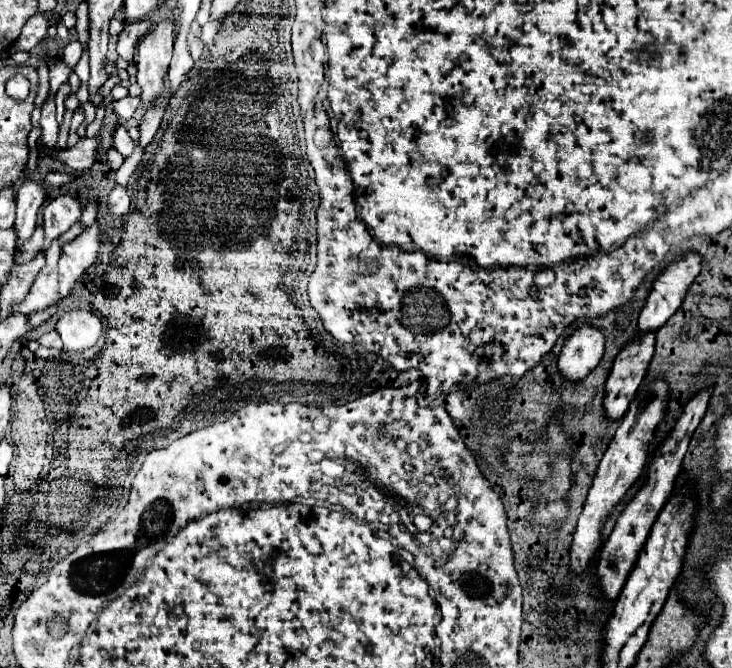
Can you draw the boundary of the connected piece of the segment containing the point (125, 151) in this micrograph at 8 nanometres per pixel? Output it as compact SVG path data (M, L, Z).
M119 126L119 128L115 130L115 134L113 134L113 146L115 146L115 150L119 150L125 158L133 152L135 142L133 142L131 136L127 134L127 126Z

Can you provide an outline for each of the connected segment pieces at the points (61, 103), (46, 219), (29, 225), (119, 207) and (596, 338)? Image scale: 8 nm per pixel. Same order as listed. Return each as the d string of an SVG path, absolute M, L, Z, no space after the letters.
M63 84L61 88L59 88L59 92L57 92L57 96L55 96L55 104L56 104L56 119L61 125L63 123L63 118L65 114L65 98L67 98L67 94L71 92L71 86L69 84Z
M61 194L53 198L43 210L43 226L47 234L47 242L59 238L81 218L81 202L73 194Z
M23 182L17 190L17 220L15 234L17 246L23 246L35 232L37 226L37 210L45 200L45 188L37 182Z
M117 184L117 186L111 190L111 194L109 194L109 210L111 210L113 214L121 216L121 214L127 214L129 208L131 208L131 198L129 198L129 194L127 194L127 188Z
M583 326L575 330L563 344L557 360L559 374L567 382L579 382L599 364L605 350L605 338L597 328Z

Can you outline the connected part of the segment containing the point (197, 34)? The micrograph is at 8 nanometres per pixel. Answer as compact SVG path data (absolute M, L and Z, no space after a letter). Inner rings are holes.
M195 20L191 24L191 30L189 30L189 38L187 38L187 44L189 44L189 50L191 50L191 56L193 60L197 60L203 52L203 40L201 40L201 26L199 22Z

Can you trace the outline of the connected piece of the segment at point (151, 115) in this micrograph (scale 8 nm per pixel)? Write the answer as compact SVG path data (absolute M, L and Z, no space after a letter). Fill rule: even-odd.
M161 102L147 108L147 114L143 116L143 120L141 120L141 124L139 124L139 130L141 130L141 140L139 140L139 144L141 144L141 146L147 146L147 144L151 142L151 138L155 136L155 132L159 130L163 112L165 112L165 106L163 106Z

